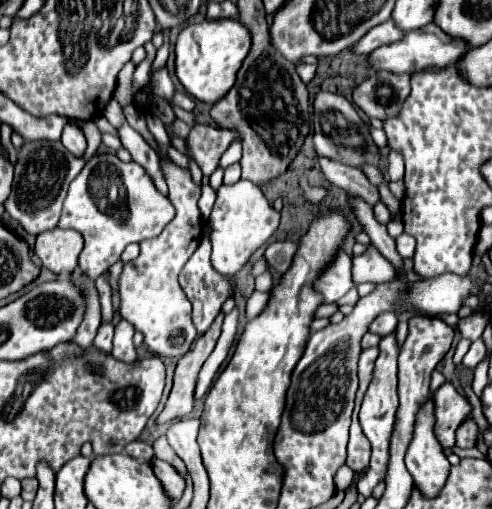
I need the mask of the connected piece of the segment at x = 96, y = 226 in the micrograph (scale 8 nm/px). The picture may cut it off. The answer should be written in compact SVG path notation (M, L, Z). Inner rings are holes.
M103 152L103 156L95 154L87 160L79 176L69 184L59 228L73 228L83 234L85 244L79 256L79 272L89 280L97 280L119 260L129 244L159 236L173 216L173 204L155 188L139 164L121 162L115 154Z

